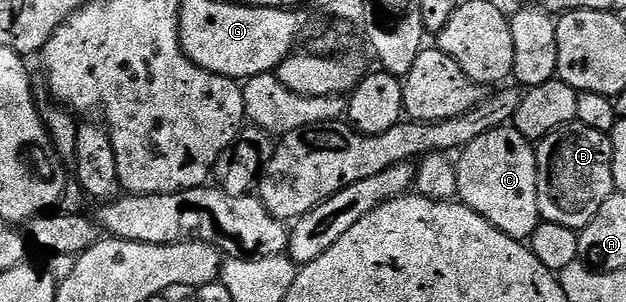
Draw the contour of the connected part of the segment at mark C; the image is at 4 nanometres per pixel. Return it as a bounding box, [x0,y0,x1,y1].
[455,125,542,241]

